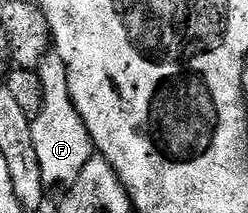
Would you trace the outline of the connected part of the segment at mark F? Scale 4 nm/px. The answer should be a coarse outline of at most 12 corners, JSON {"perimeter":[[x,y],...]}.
{"perimeter":[[56,50],[32,117],[46,189],[68,189],[95,155]]}

